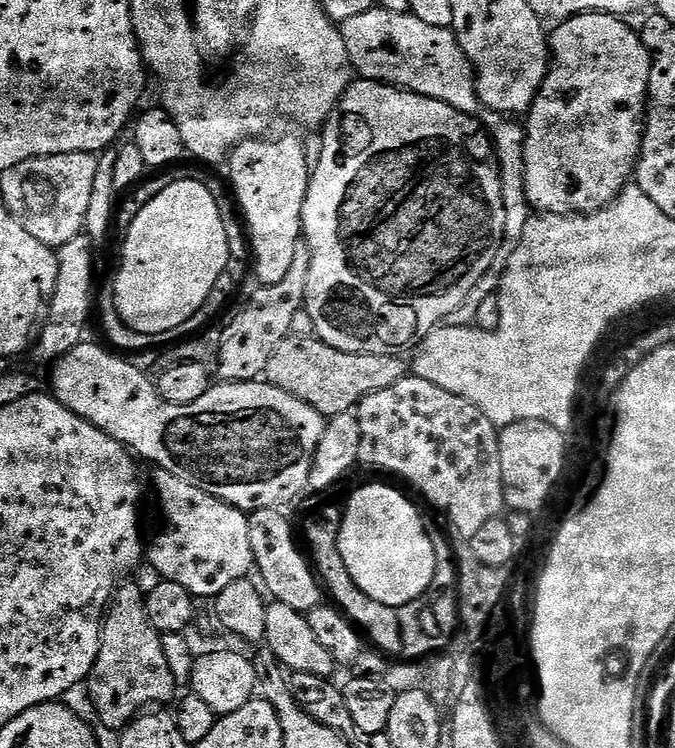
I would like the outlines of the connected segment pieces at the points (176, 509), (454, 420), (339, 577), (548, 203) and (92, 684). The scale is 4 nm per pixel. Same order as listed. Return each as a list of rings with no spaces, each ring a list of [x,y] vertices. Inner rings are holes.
[[[157,471],[155,475],[156,496],[160,499],[160,508],[168,523],[168,532],[158,533],[146,548],[146,560],[152,563],[153,570],[157,572],[155,575],[161,580],[186,586],[186,590],[197,598],[215,598],[226,590],[226,586],[230,586],[230,582],[245,579],[256,563],[254,550],[250,550],[249,513],[206,494],[206,490],[198,490],[198,486],[190,486],[190,482],[182,482],[182,478],[174,478],[174,474]]]
[[[409,374],[394,382],[394,386],[386,386],[386,390],[366,394],[354,411],[360,427],[359,459],[409,480],[434,507],[441,508],[448,515],[460,538],[478,534],[482,525],[497,519],[503,513],[500,511],[505,511],[505,476],[502,474],[498,425],[493,417],[482,414],[472,400],[459,397],[450,390],[442,390],[442,386],[433,379],[427,381]]]
[[[324,508],[321,512],[316,512],[304,524],[304,540],[308,543],[307,551],[310,553],[311,563],[314,565],[314,571],[322,585],[323,591],[328,592],[331,603],[339,608],[357,629],[366,637],[373,649],[381,654],[387,654],[389,657],[399,657],[402,653],[402,626],[397,609],[388,608],[382,602],[370,598],[350,578],[350,570],[346,570],[346,562],[342,562],[342,554],[338,550],[338,534],[340,533],[340,521],[342,519],[341,509]],[[312,551],[312,556],[311,552]]]
[[[584,12],[580,16],[572,16],[569,20],[561,20],[550,32],[550,67],[548,77],[542,82],[540,93],[526,113],[524,130],[524,157],[526,158],[526,198],[537,213],[562,214],[574,216],[597,212],[608,204],[613,204],[621,192],[629,187],[633,179],[636,164],[640,160],[640,144],[644,141],[644,122],[646,119],[646,101],[648,99],[648,79],[652,55],[644,45],[641,33],[636,32],[621,17],[611,16],[605,12]]]
[[[121,583],[112,593],[112,601],[109,602],[104,614],[104,622],[100,625],[98,658],[86,681],[88,696],[92,699],[92,708],[96,711],[97,718],[106,727],[116,728],[115,730],[127,728],[149,706],[167,705],[164,703],[172,695],[175,697],[178,692],[174,674],[170,670],[166,655],[163,654],[163,635],[158,630],[154,630],[154,626],[150,626],[150,617],[146,615],[145,589],[128,583]]]

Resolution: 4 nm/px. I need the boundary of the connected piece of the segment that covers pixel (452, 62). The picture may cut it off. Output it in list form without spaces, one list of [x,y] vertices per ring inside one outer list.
[[[377,7],[350,18],[350,22],[339,25],[339,29],[357,77],[377,80],[379,84],[391,84],[405,92],[446,102],[467,116],[476,116],[481,111],[472,64],[465,58],[460,44],[455,38],[450,38],[445,29],[430,26],[414,18],[409,11],[394,14]]]

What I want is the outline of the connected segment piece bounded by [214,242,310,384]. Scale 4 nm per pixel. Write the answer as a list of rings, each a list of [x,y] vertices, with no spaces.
[[[301,242],[294,246],[294,263],[286,278],[282,278],[282,282],[257,287],[257,292],[245,302],[244,309],[228,325],[223,325],[220,355],[214,364],[215,375],[217,372],[223,383],[259,381],[267,373],[270,354],[274,354],[281,342],[292,335],[294,314],[304,307],[306,278],[310,278],[310,250]]]

